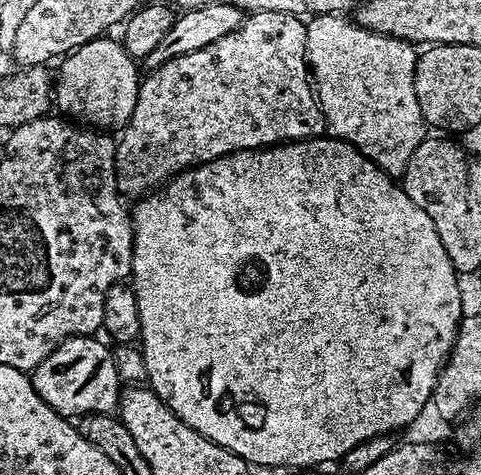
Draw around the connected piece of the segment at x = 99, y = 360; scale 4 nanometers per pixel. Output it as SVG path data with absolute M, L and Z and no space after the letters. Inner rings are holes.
M93 335L70 336L40 362L32 373L34 389L52 410L67 418L81 418L88 412L113 413L118 406L120 381L114 353Z

